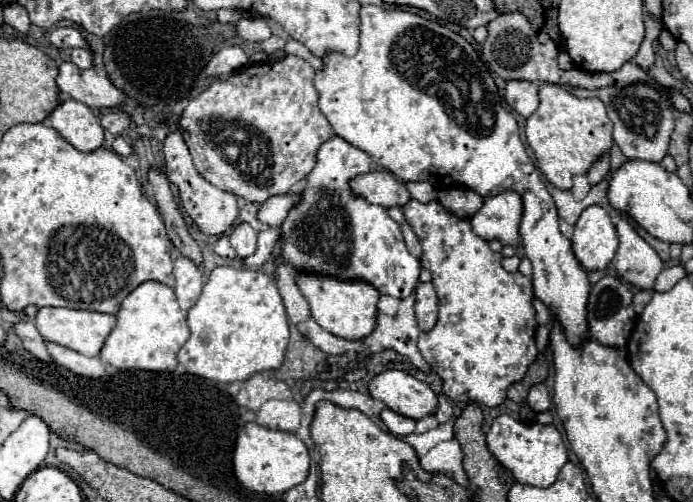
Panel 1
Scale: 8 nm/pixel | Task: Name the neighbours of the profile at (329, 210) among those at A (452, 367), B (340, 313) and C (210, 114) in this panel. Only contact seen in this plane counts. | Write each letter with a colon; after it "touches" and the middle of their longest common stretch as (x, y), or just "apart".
A: touches (420, 263)
B: touches (342, 280)
C: touches (314, 164)

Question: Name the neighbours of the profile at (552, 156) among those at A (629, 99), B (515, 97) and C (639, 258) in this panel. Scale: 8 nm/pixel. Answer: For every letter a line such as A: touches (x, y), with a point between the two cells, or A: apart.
A: touches (601, 102)
B: touches (539, 103)
C: apart

